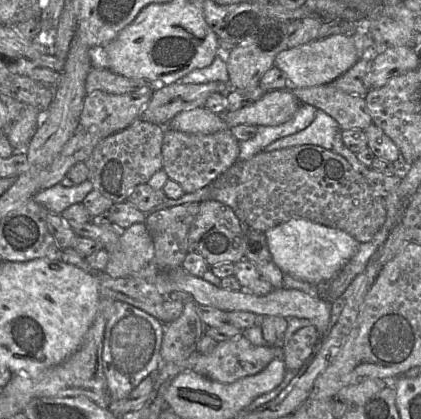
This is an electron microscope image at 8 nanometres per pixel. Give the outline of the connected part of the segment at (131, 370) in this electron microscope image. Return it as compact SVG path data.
M122 301L114 302L114 312L107 320L102 361L110 400L127 397L146 377L158 369L165 324L145 311Z

